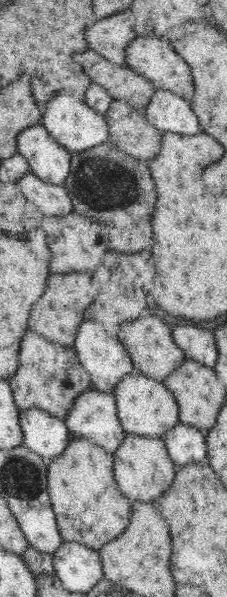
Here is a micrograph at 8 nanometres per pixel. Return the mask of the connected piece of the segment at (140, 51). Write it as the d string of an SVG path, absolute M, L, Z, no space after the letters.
M139 34L130 45L126 47L126 64L140 76L147 78L156 88L169 90L184 100L192 100L194 96L194 84L190 68L174 47L164 38L156 38L149 34Z

